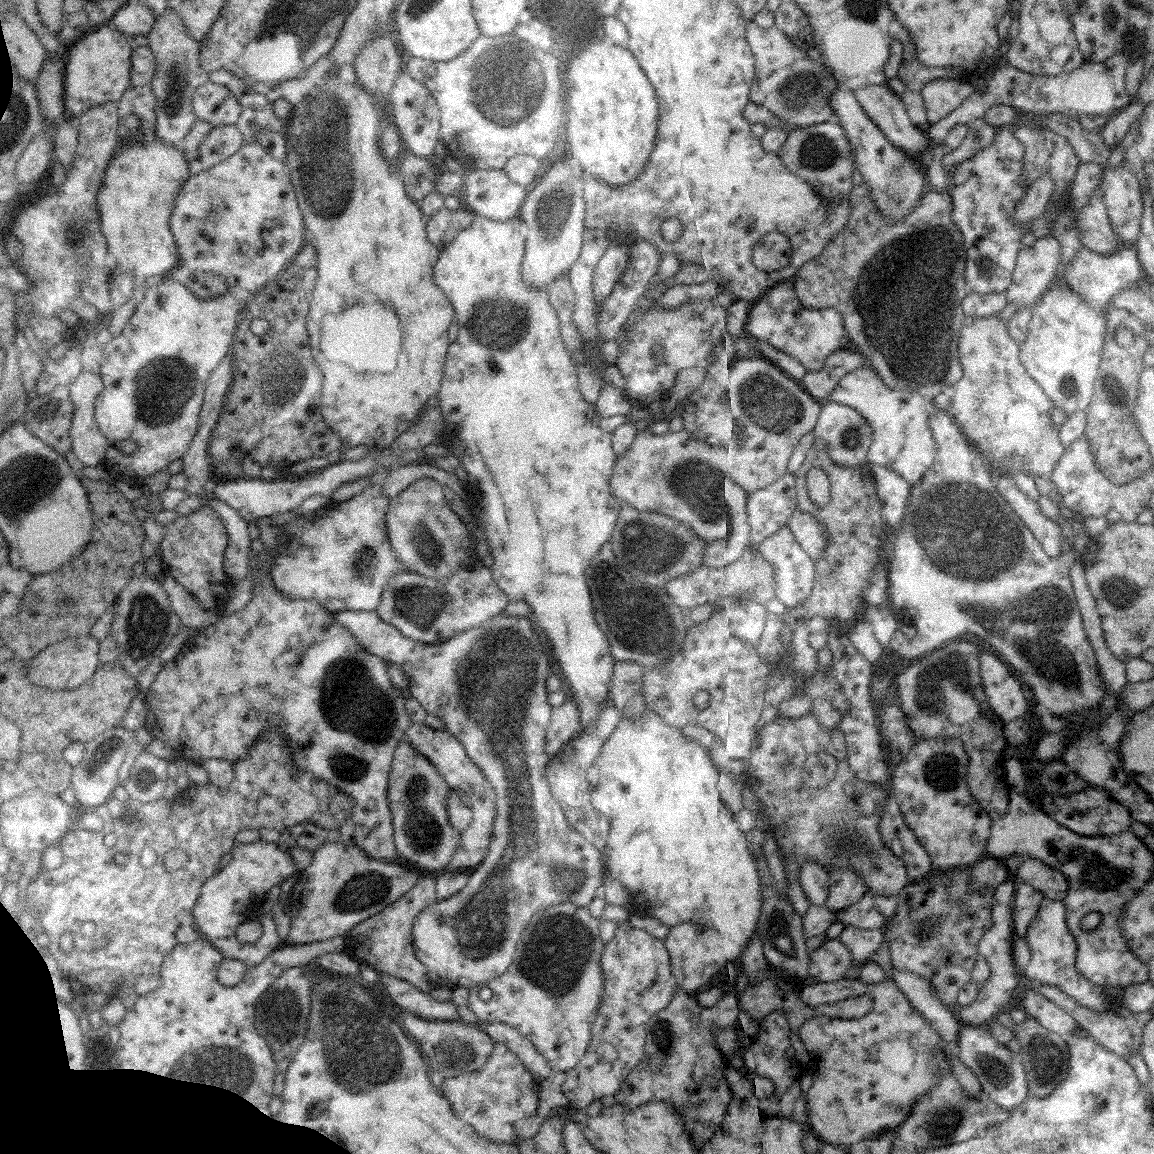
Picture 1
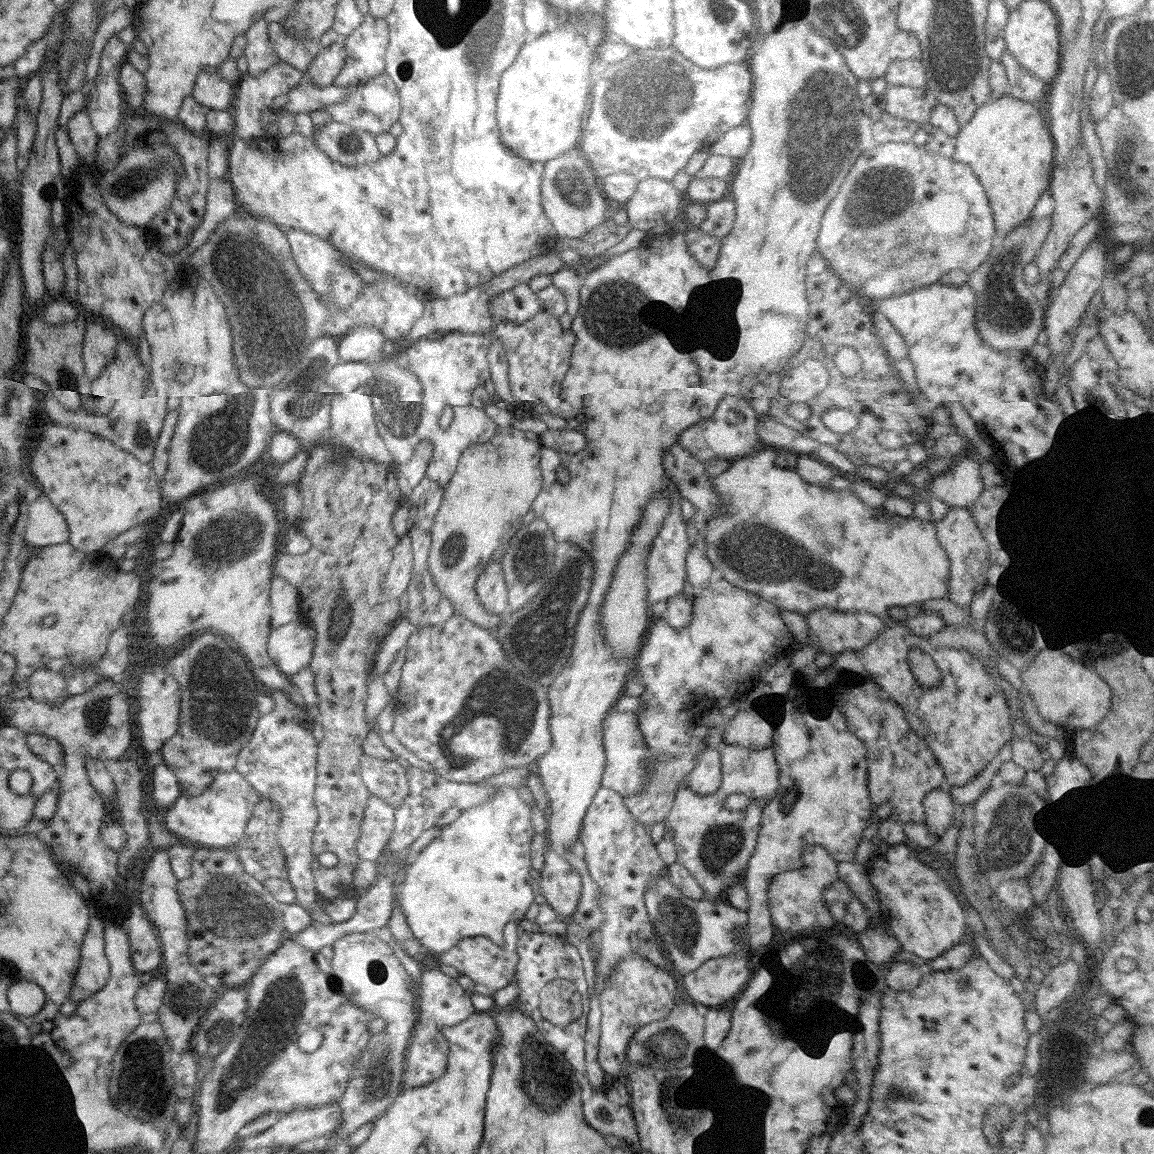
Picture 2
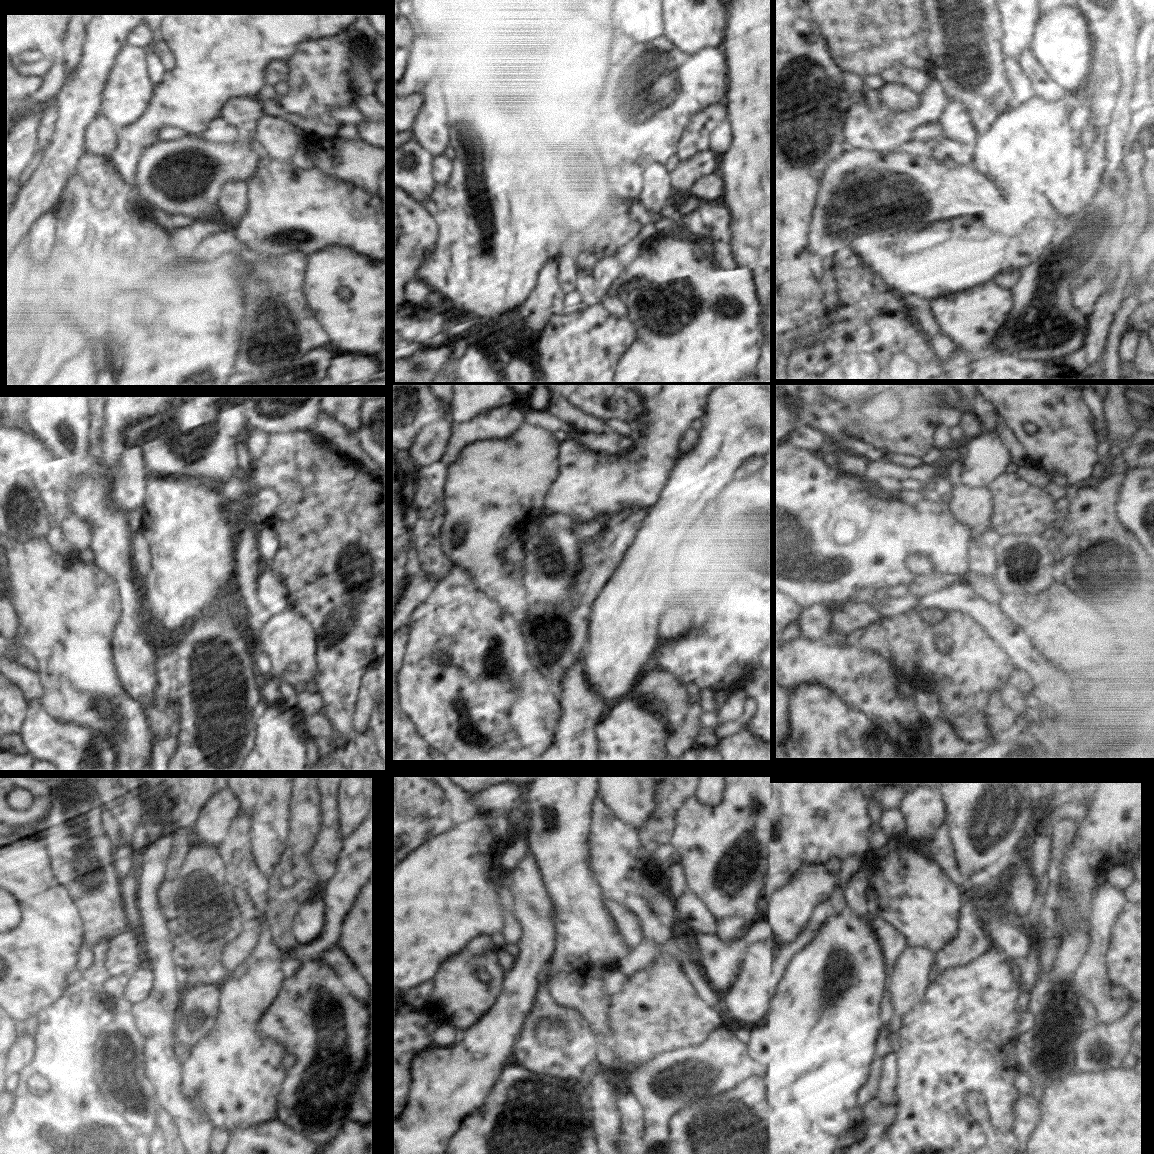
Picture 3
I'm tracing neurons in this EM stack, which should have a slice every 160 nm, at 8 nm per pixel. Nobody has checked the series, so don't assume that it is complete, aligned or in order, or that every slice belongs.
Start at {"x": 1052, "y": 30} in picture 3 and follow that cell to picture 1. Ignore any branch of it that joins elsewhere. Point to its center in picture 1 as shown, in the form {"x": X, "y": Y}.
{"x": 97, "y": 69}

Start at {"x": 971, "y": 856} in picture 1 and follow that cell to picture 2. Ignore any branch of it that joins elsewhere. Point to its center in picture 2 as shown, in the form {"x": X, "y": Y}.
{"x": 215, "y": 821}

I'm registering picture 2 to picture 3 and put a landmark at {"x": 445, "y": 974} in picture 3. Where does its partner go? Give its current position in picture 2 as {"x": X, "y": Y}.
{"x": 474, "y": 949}

